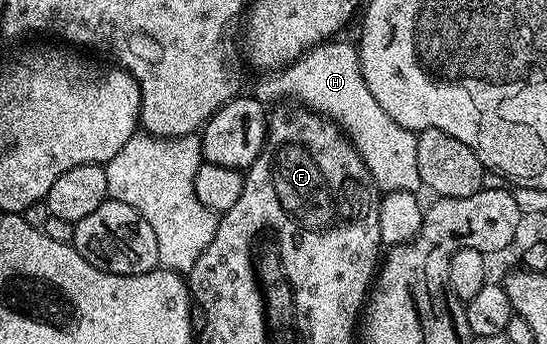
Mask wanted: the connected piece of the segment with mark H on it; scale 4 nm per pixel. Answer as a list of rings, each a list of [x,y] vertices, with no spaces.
[[[340,39],[328,40],[305,52],[288,67],[263,77],[252,96],[261,102],[271,99],[290,99],[308,107],[317,114],[333,120],[346,133],[371,173],[373,182],[382,192],[418,192],[421,186],[416,134],[405,130],[382,109],[379,101],[363,81],[361,56],[358,48]]]

